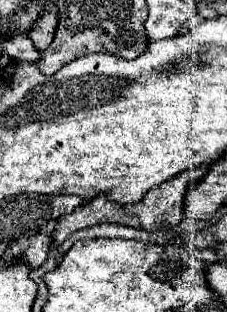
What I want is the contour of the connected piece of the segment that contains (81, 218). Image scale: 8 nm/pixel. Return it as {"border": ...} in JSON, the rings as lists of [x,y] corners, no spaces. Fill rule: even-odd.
{"border":[[[211,163],[207,165],[199,165],[191,171],[183,171],[181,175],[177,175],[175,179],[169,179],[165,181],[163,185],[151,189],[141,201],[137,203],[111,203],[107,199],[107,195],[97,195],[95,199],[91,199],[89,203],[81,205],[79,209],[75,209],[71,215],[67,217],[61,217],[55,231],[53,231],[53,243],[55,245],[61,245],[71,233],[79,231],[79,229],[85,229],[85,227],[91,227],[91,225],[99,225],[99,223],[119,223],[119,225],[127,225],[127,227],[139,227],[139,229],[145,229],[145,231],[155,231],[155,229],[169,229],[173,225],[177,225],[181,219],[183,219],[183,211],[185,211],[185,195],[187,195],[187,189],[191,187],[193,181],[197,181],[199,177],[203,177],[207,171],[209,171]],[[169,213],[169,217],[165,215]],[[157,215],[157,217],[155,217]]]}

